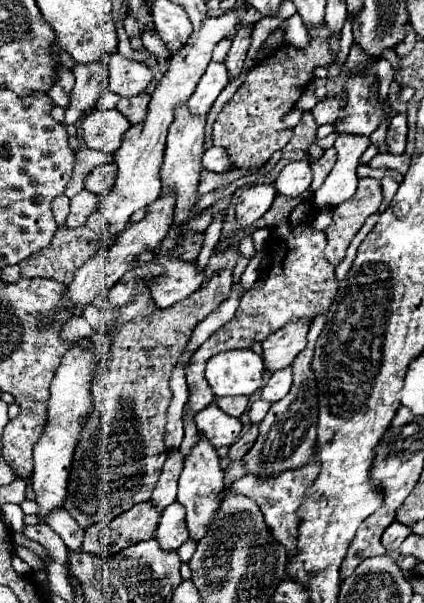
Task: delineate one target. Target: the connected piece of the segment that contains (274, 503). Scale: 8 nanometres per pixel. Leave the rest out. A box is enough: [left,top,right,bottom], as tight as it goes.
[219,458,319,554]

